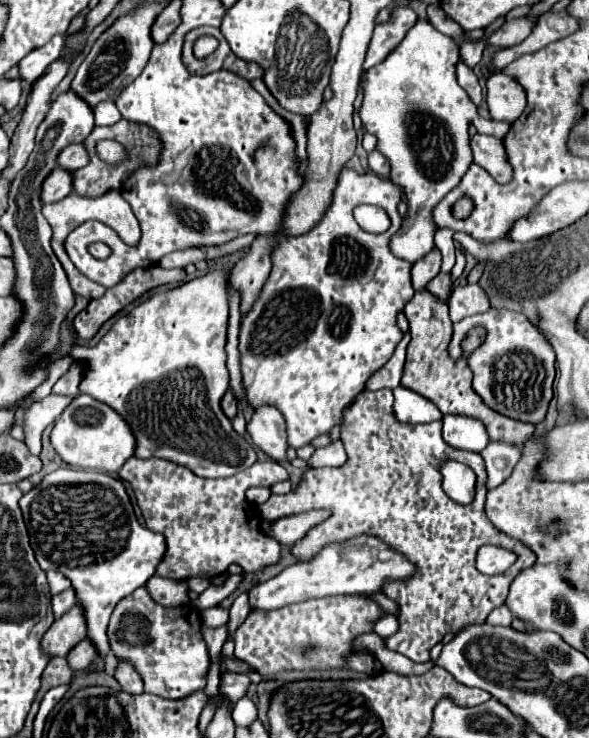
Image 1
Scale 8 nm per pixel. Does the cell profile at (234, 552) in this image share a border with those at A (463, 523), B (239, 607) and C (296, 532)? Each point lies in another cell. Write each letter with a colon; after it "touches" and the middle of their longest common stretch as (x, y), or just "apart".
A: touches (260, 512)
B: apart
C: touches (274, 539)

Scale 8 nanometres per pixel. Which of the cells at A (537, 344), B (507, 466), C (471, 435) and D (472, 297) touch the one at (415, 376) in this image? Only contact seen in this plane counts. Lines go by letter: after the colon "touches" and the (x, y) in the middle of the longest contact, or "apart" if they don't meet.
A: touches (473, 374)
B: touches (506, 442)
C: touches (472, 418)
D: touches (449, 312)

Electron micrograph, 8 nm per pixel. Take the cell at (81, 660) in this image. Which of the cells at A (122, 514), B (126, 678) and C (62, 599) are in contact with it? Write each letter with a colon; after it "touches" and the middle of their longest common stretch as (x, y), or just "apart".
A: touches (95, 651)
B: apart
C: apart

